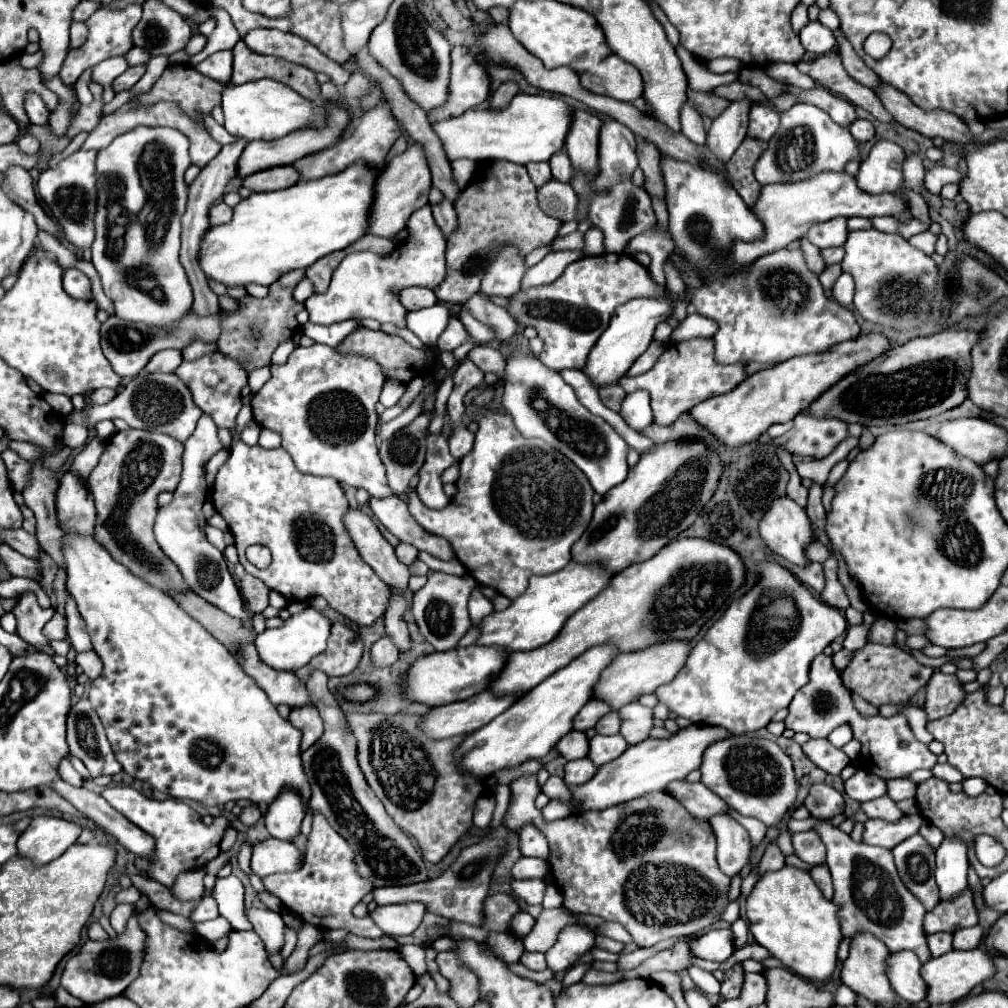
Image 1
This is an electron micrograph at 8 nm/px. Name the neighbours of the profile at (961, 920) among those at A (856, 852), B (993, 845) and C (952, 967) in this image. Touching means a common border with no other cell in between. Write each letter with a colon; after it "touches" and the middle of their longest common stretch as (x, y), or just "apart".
A: touches (922, 924)
B: apart
C: apart

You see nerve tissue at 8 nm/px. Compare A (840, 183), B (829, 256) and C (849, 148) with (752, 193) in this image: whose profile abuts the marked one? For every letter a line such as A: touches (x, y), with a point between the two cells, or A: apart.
A: touches (757, 198)
B: apart
C: touches (755, 164)

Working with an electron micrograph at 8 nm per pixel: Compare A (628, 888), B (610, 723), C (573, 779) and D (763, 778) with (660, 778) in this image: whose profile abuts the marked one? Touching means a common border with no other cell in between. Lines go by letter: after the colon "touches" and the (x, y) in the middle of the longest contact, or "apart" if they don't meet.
A: touches (596, 809)
B: apart
C: touches (586, 781)
D: touches (710, 745)

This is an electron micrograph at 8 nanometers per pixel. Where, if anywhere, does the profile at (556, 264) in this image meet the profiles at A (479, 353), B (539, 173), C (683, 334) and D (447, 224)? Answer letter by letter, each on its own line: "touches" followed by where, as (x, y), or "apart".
A: apart
B: apart
C: apart
D: apart

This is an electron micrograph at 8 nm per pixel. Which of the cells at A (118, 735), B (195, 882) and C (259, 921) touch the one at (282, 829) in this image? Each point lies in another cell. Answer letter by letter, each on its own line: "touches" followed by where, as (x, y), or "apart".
A: touches (296, 792)
B: apart
C: apart

